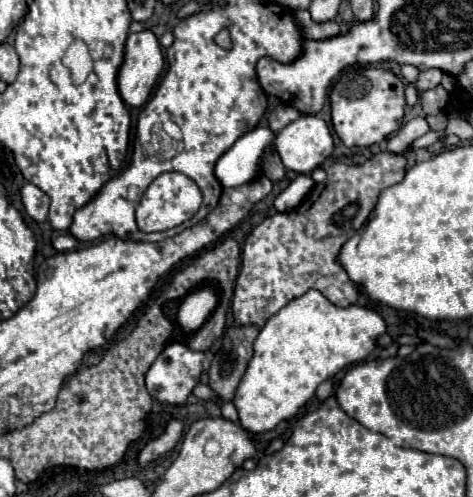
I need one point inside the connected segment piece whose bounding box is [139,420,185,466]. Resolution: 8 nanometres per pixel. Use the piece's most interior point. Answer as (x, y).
(166, 442)

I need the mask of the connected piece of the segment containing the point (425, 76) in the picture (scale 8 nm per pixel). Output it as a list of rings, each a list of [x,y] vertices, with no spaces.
[[[423,70],[423,72],[419,74],[415,86],[417,86],[419,92],[425,92],[425,90],[429,90],[429,88],[435,88],[435,86],[441,82],[441,76],[443,76],[441,70]]]

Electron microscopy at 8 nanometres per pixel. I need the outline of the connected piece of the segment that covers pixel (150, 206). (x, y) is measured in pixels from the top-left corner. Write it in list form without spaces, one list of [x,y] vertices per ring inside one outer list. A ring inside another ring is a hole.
[[[167,172],[149,184],[149,190],[143,194],[143,198],[136,208],[136,222],[139,229],[145,230],[145,232],[169,230],[169,228],[193,218],[195,212],[199,210],[201,202],[203,202],[201,190],[197,190],[197,184],[191,178],[185,178],[185,174]]]

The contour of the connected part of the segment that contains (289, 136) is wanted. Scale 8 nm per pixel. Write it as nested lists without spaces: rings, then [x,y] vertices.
[[[303,114],[275,136],[275,150],[279,152],[287,170],[309,174],[331,156],[333,138],[325,120]]]

